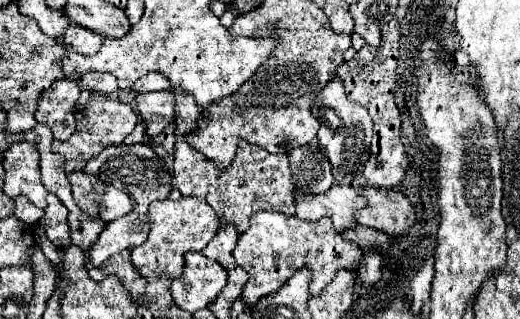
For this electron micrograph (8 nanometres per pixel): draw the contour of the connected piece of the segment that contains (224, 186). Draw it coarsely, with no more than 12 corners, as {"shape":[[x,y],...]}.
{"shape":[[176,93],[174,181],[220,225],[246,231],[256,211],[294,215],[286,155],[238,143],[216,169],[186,137],[192,95]]}

